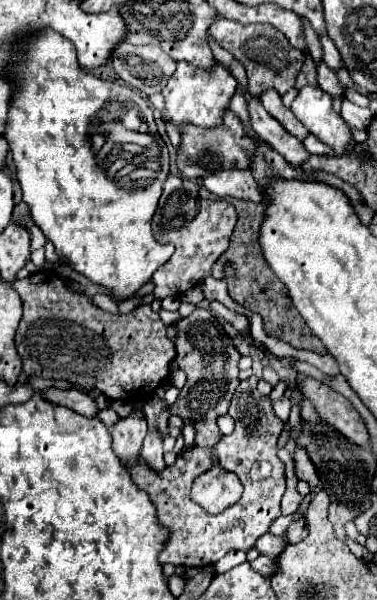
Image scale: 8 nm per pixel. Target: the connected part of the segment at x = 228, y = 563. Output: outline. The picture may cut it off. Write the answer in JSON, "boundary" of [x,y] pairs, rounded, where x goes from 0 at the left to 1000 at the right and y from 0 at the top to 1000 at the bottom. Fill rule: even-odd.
{"boundary":[[[610,920],[589,933],[578,933],[578,940],[568,947],[573,947],[573,953],[605,953],[610,947],[621,947],[621,943],[631,943],[642,937],[653,937],[653,923],[647,920]]]}

